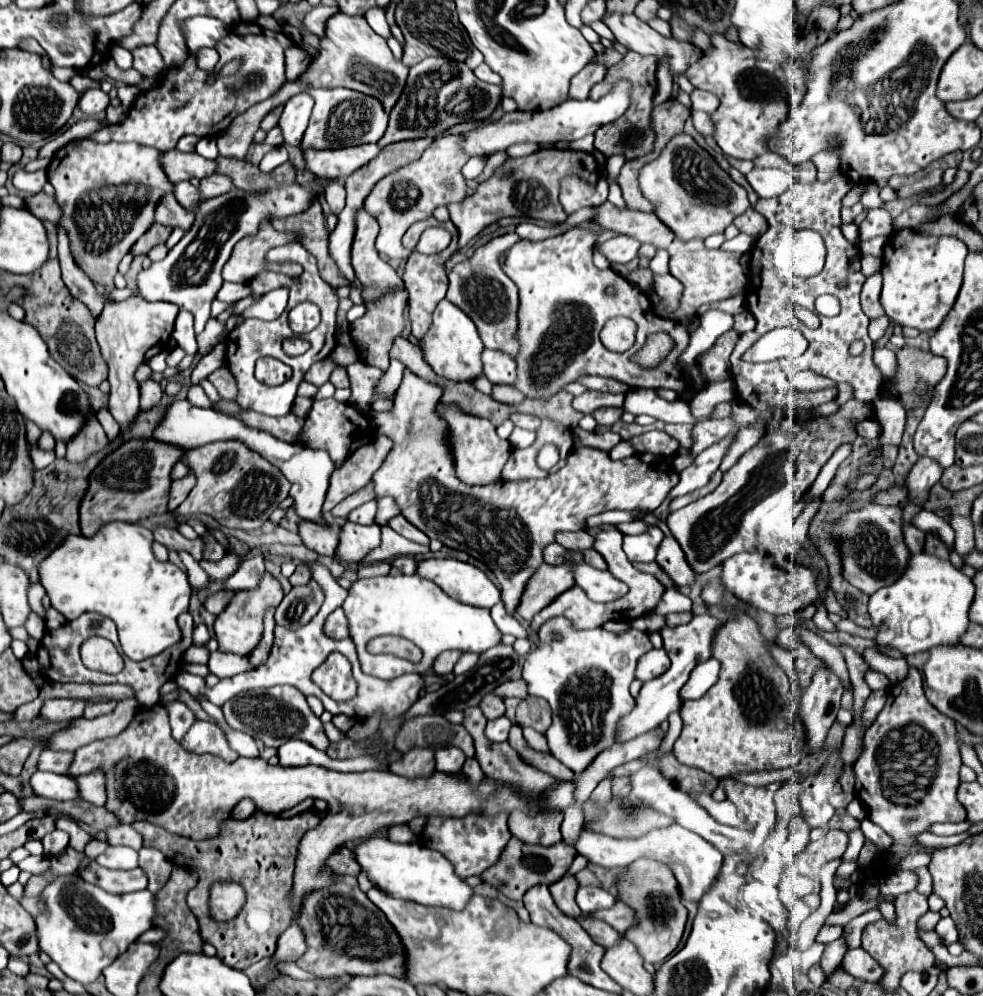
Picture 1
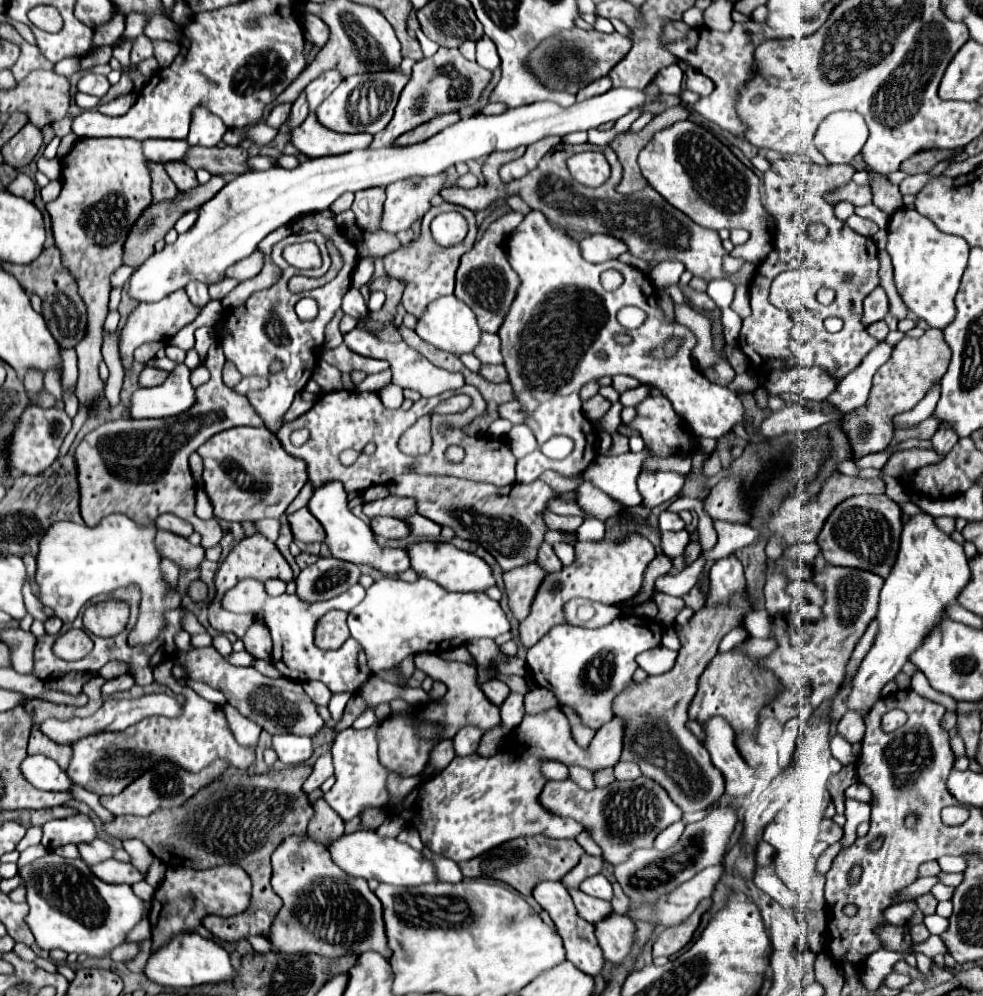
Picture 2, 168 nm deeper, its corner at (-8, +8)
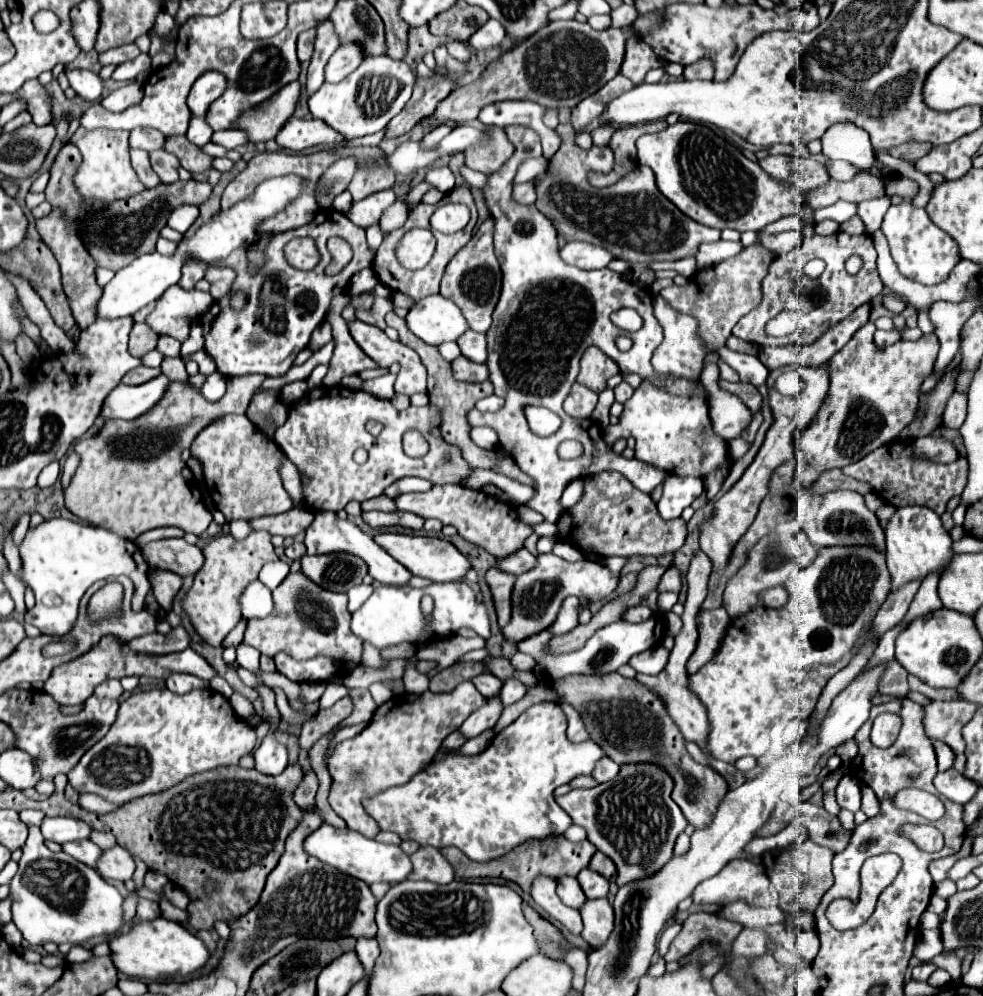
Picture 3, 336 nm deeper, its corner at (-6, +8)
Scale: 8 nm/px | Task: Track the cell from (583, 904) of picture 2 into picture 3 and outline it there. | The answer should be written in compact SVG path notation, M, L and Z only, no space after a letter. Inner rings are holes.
M562 876L556 880L556 894L560 896L560 900L570 906L570 908L580 908L586 900L584 892L580 890L580 884L576 882L576 878L572 876Z

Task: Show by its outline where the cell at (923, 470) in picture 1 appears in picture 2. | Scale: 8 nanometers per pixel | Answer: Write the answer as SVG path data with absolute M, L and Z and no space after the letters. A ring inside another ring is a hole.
M942 426L942 430L938 430L932 436L932 450L940 456L946 456L954 448L956 442L958 442L958 436L950 430L950 426Z

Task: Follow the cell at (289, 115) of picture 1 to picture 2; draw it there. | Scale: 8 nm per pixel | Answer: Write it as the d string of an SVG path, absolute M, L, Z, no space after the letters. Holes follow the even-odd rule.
M330 70L322 76L318 76L316 80L312 80L306 88L304 88L304 94L306 94L306 100L308 100L308 108L310 112L316 112L318 106L326 100L326 96L330 92L334 92L334 88L342 82L342 76L338 74L338 70Z

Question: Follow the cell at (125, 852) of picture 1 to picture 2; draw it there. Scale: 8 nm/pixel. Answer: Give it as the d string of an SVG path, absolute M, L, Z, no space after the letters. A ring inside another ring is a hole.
M96 838L96 842L78 844L78 850L80 850L80 856L82 856L82 860L86 864L98 864L98 862L104 862L108 858L114 858L114 852L118 848L112 842L106 842L102 838Z

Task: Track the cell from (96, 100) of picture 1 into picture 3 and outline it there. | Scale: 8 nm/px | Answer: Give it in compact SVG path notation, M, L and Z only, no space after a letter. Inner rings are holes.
M64 70L70 86L76 90L76 94L80 94L84 100L98 100L104 88L104 82L98 74L92 74L88 70Z

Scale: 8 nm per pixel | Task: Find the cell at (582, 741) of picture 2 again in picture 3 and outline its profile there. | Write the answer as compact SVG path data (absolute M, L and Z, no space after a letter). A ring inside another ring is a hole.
M562 704L562 710L568 718L568 740L570 742L586 742L588 732L584 730L580 714L576 714L576 710L572 710L572 706L564 706L564 704Z

